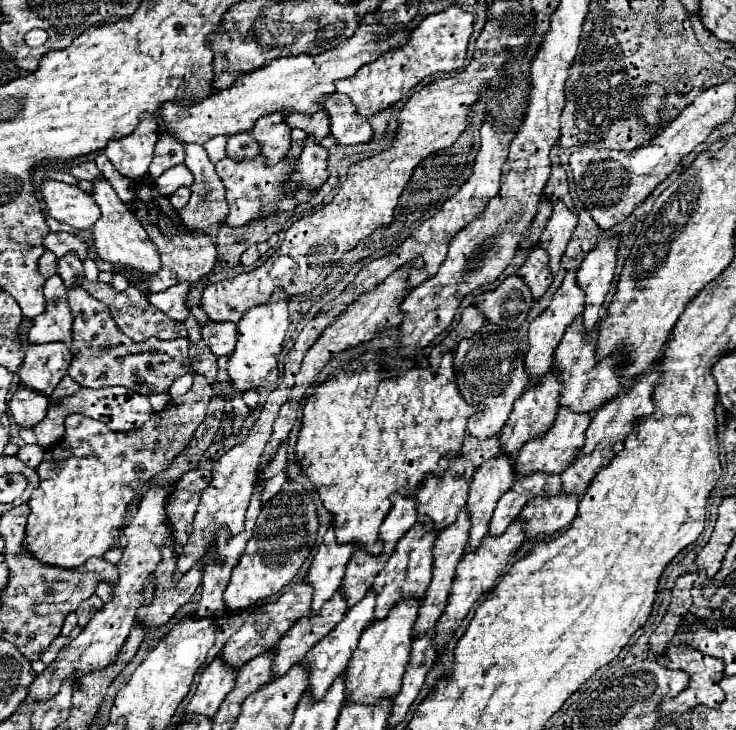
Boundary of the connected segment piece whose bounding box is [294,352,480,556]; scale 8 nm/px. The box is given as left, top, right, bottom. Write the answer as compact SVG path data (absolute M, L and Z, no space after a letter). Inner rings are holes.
M368 352L360 360L350 360L332 380L316 386L316 394L304 406L302 428L294 450L302 472L332 516L336 540L340 544L362 546L372 556L382 552L378 534L392 508L390 496L414 496L428 474L442 476L450 466L450 458L460 454L468 418L480 412L480 406L468 406L456 388L452 354L444 354L438 374L432 374L430 368L412 368L396 380L390 380L390 372L382 370L374 362L376 358L380 356Z

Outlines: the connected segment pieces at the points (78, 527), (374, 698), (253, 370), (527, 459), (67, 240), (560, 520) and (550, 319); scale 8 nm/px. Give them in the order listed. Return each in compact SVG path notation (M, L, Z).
M196 374L192 388L182 398L170 400L162 412L156 412L144 428L136 432L114 432L106 424L84 414L70 414L66 418L64 442L48 448L38 466L40 486L28 500L30 516L22 542L24 550L42 564L78 568L88 558L102 558L108 550L116 548L120 538L118 530L130 502L154 476L170 466L200 426L192 422L188 414L178 414L180 406L198 402L198 416L204 416L212 394L214 390L206 378Z
M404 600L398 602L386 620L372 622L362 636L360 642L346 666L344 686L346 686L346 702L358 702L366 706L374 706L380 700L394 698L400 692L402 676L410 658L412 648L412 626L416 622L416 614L420 608L420 600Z
M282 290L272 294L270 304L250 308L238 322L238 344L228 360L228 378L234 390L234 396L240 396L248 390L274 388L278 382L276 358L282 352L284 336L288 328L288 298Z
M558 410L558 416L552 424L552 428L538 440L528 442L516 456L514 456L514 470L516 478L526 478L534 472L546 472L546 474L562 474L566 466L576 456L576 450L584 444L584 432L590 424L590 414L572 414L572 410Z
M50 232L50 234L44 238L44 246L46 246L46 250L54 252L58 258L62 258L62 256L68 254L68 252L78 254L78 258L80 258L82 262L88 258L88 244L82 242L82 240L80 240L78 236L74 236L74 234L64 234L64 232L56 234L56 232Z
M558 494L552 498L532 498L524 510L520 512L520 520L524 522L526 540L534 540L542 534L552 536L554 532L566 528L578 512L578 496L574 494Z
M568 274L568 278L564 278L560 290L554 294L548 310L544 310L532 324L530 324L530 332L528 332L528 352L524 358L524 370L530 378L530 382L536 382L538 378L544 378L544 374L548 374L548 370L552 368L552 354L556 350L556 346L560 344L564 332L568 326L572 326L572 322L576 318L580 318L584 312L584 292L578 288L576 284L576 274Z

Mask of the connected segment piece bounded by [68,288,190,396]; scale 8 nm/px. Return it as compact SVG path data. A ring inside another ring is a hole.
M84 288L68 290L68 302L74 316L74 358L68 370L68 376L76 380L82 388L102 388L102 386L126 386L138 394L150 396L168 392L172 382L186 372L190 372L190 358L188 358L188 338L176 340L158 340L150 338L148 342L132 342L126 334L116 330L116 322L108 314L108 308L102 302L96 302ZM168 386L168 390L160 390Z

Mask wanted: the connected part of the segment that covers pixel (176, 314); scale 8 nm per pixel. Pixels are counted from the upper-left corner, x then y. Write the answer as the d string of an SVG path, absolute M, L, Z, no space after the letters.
M180 282L164 292L150 294L150 302L160 308L166 316L170 316L176 322L184 322L188 318L188 308L186 308L186 294L188 294L190 282Z

